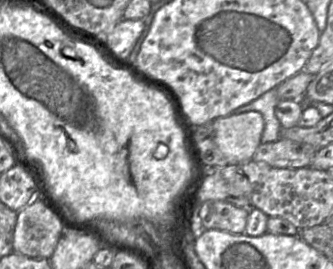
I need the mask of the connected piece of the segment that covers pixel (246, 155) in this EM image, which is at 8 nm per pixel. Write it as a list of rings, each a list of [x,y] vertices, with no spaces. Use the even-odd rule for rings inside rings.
[[[249,111],[230,114],[212,122],[213,139],[228,165],[253,160],[261,144],[265,122],[261,113]]]

